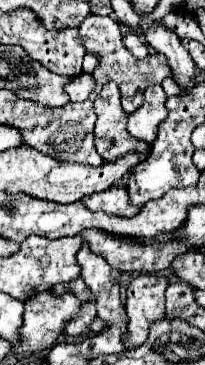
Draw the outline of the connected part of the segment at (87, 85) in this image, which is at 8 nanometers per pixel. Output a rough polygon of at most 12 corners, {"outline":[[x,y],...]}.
{"outline":[[80,74],[66,86],[72,102],[86,100],[94,88],[90,74]]}

